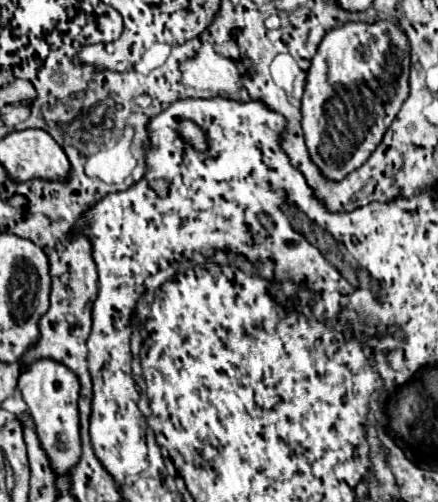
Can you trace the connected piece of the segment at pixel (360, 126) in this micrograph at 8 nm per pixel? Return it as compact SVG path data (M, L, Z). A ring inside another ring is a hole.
M379 18L377 22L347 22L325 34L307 74L301 114L305 142L311 160L331 180L343 180L349 172L359 168L383 140L387 128L399 114L409 96L409 68L411 46L399 22Z

